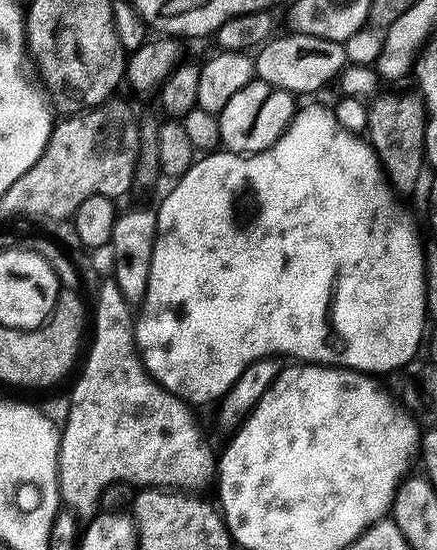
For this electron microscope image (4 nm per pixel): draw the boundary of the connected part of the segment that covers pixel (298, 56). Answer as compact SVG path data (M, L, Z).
M293 34L269 39L255 53L254 72L263 83L293 94L316 92L323 84L337 79L346 67L343 43L328 41L324 37Z

